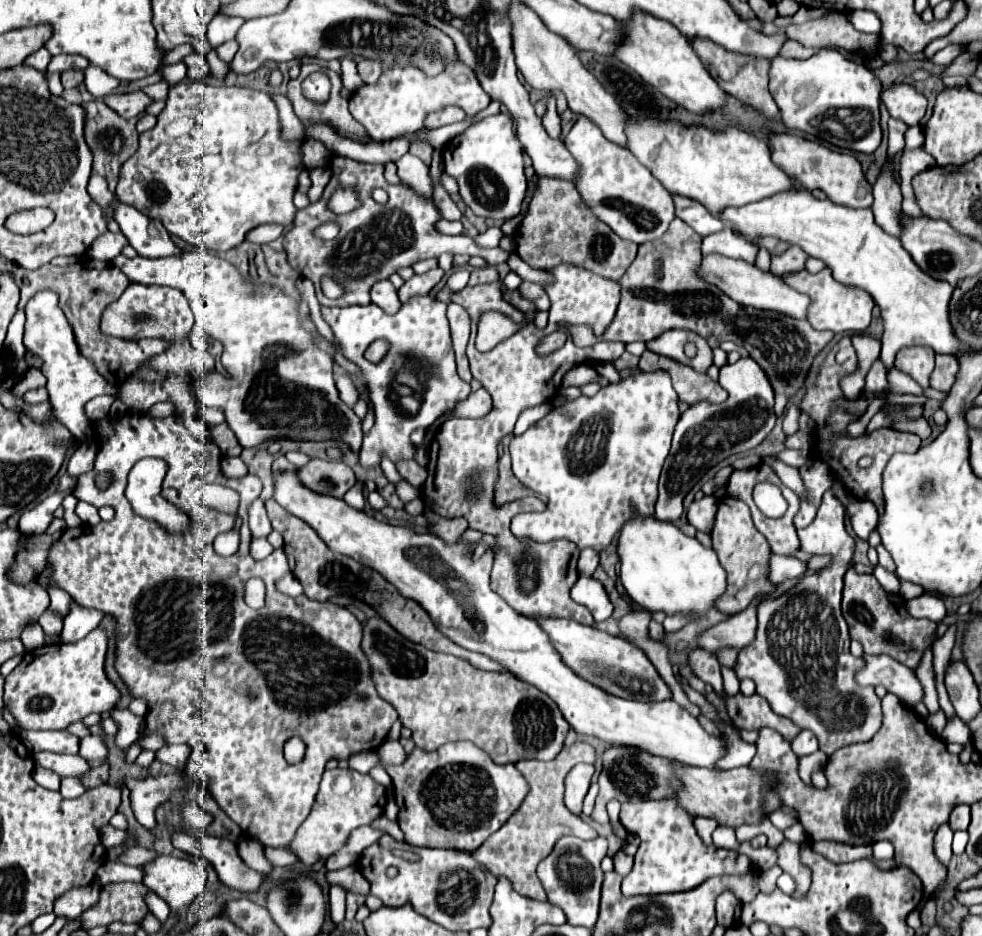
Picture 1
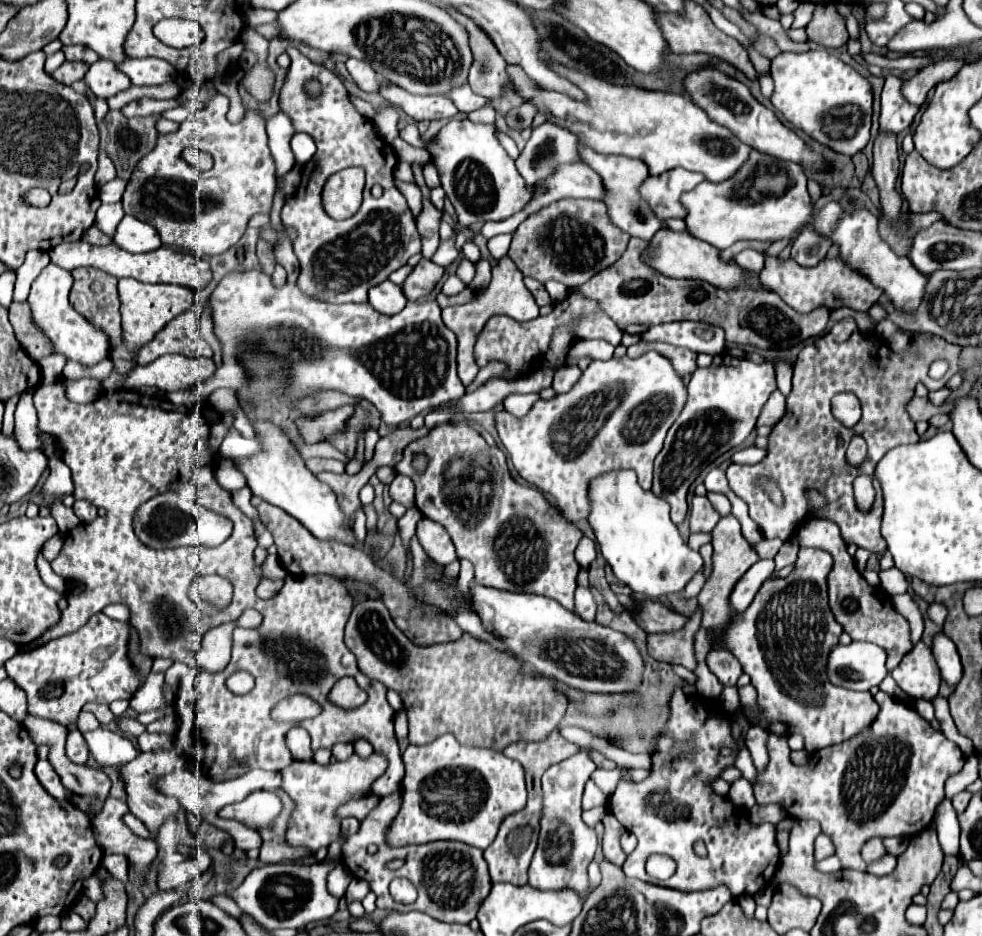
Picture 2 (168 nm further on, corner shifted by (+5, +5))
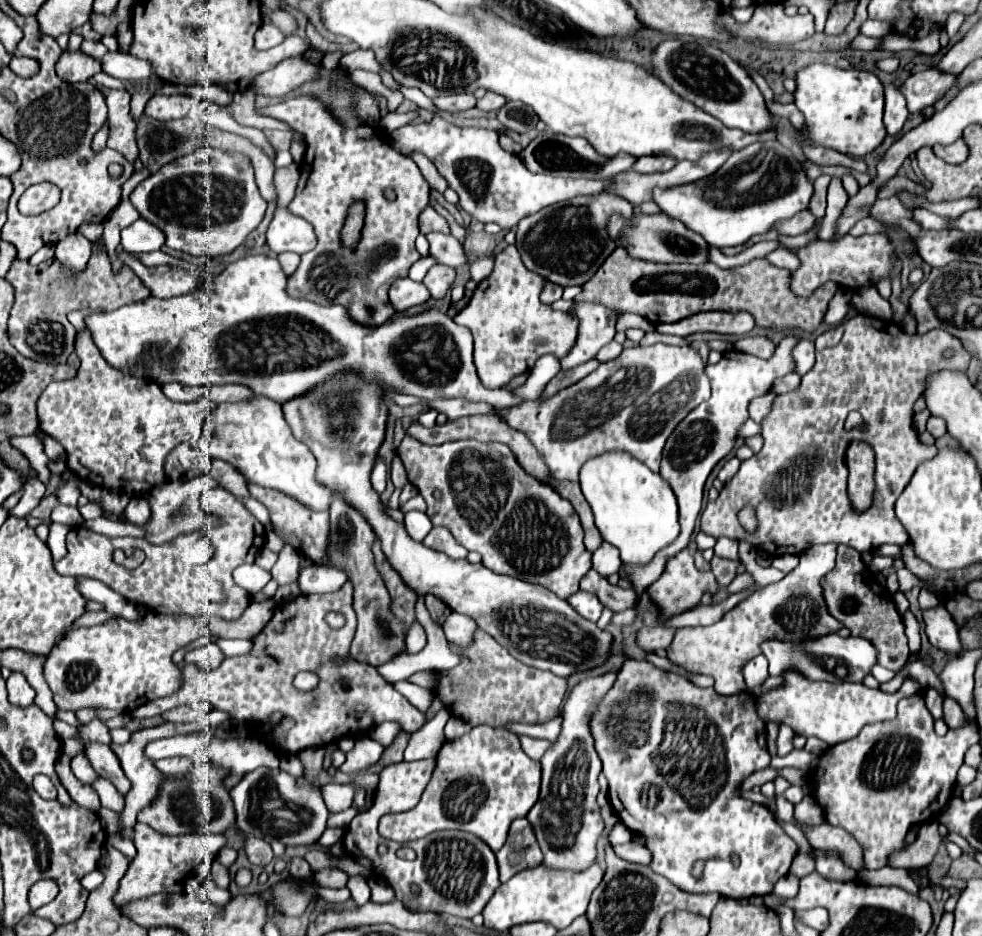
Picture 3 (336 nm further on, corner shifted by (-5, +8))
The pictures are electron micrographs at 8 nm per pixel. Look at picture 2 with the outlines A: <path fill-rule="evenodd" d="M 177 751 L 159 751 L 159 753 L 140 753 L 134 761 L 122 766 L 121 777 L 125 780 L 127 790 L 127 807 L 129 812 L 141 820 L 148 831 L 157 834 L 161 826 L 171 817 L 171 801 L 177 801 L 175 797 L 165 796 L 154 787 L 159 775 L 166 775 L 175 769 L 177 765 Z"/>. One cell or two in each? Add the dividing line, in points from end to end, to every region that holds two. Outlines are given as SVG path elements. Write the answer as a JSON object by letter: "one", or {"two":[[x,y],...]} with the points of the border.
{"A":"one"}

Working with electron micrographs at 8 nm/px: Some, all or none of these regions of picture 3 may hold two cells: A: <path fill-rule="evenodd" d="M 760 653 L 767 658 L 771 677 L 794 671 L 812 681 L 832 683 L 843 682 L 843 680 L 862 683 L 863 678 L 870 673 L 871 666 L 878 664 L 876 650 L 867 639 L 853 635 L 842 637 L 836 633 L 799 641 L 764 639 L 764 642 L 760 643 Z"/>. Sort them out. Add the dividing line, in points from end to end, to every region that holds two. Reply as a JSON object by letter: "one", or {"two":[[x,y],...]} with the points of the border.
{"A":"one"}

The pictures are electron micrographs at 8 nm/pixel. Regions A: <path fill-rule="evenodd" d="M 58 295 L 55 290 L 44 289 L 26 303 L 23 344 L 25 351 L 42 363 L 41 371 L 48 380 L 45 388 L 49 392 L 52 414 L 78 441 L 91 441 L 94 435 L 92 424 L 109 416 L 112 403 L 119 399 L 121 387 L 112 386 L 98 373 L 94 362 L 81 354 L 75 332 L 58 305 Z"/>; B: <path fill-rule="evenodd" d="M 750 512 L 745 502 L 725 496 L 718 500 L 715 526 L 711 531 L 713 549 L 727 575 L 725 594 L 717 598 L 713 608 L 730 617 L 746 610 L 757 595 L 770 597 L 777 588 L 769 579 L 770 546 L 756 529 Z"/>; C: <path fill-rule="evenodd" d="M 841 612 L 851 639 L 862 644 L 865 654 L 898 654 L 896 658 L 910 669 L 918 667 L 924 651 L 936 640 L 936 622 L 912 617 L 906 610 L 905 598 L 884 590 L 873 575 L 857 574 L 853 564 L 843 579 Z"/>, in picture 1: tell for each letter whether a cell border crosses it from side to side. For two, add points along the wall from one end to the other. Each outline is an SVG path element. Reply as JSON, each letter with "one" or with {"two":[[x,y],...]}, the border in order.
{"A":{"two":[[115,398],[105,394],[98,395],[93,397],[84,406],[85,413],[92,423]]},"B":"one","C":"one"}

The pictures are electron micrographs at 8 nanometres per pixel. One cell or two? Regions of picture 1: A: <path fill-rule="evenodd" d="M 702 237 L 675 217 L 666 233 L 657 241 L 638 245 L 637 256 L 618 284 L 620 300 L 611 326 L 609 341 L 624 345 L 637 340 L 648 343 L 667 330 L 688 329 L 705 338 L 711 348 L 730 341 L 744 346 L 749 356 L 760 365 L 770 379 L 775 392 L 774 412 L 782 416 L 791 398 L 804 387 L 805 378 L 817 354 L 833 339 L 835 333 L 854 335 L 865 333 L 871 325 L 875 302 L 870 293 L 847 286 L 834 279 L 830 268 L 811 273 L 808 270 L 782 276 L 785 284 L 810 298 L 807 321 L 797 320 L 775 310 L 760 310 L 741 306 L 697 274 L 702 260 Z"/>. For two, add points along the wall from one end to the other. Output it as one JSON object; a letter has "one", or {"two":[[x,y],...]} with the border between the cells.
{"A":{"two":[[807,320],[816,329],[829,329],[834,333]]}}

